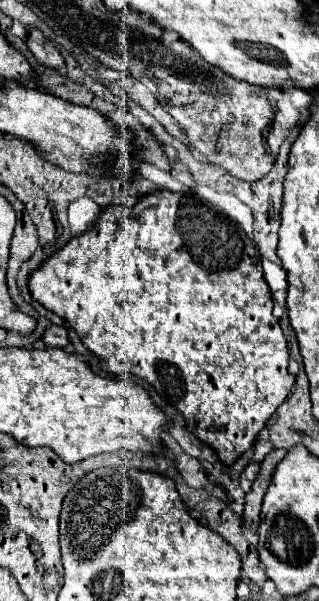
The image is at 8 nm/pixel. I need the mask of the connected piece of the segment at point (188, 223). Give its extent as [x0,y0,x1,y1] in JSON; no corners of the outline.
[29,190,295,466]

